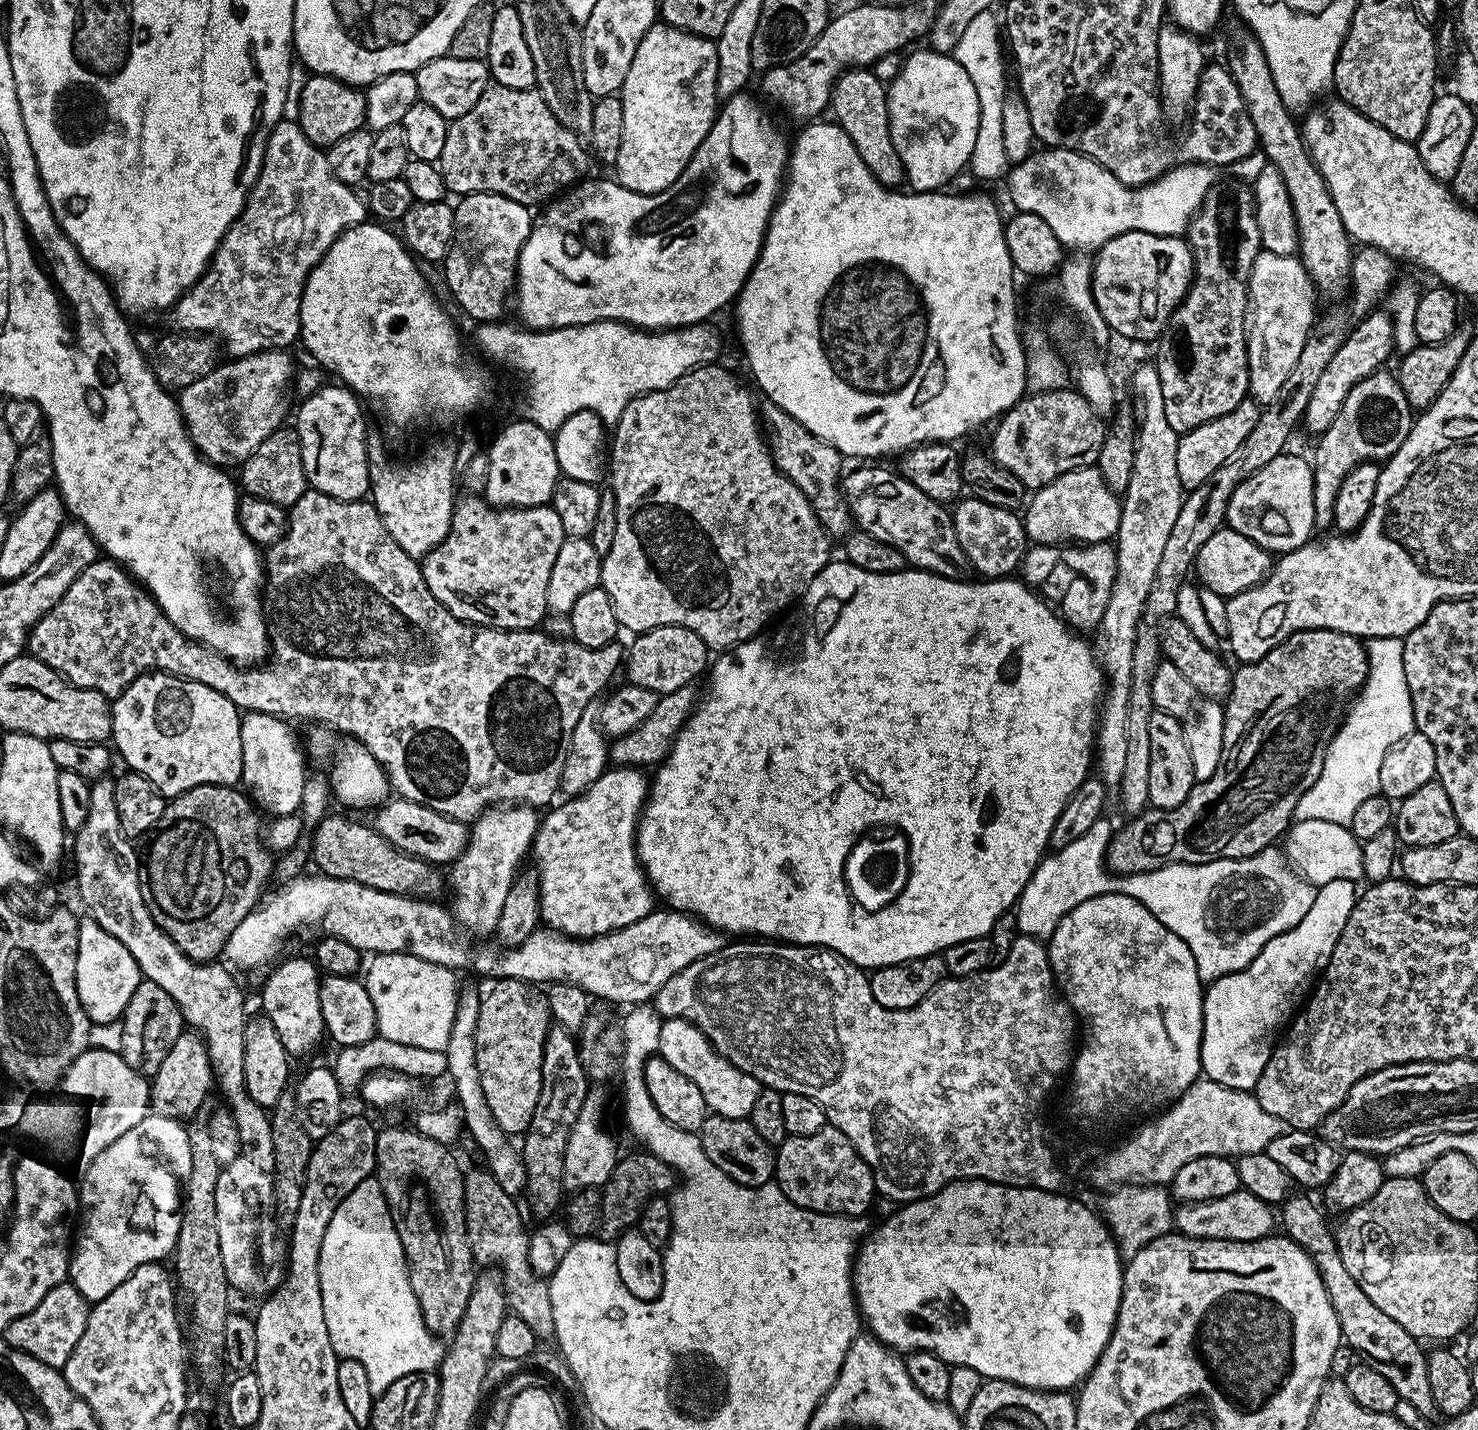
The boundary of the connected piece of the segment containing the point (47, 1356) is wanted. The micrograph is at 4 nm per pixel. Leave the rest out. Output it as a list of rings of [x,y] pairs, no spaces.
[[[70,1282],[54,1286],[30,1314],[18,1318],[6,1329],[2,1338],[12,1348],[19,1352],[38,1358],[38,1362],[46,1362],[46,1366],[63,1369],[64,1363],[78,1346],[78,1338],[82,1338],[82,1330],[86,1330],[90,1301]]]

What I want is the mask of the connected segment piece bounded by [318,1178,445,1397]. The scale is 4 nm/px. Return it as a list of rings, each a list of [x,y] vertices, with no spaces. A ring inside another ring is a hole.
[[[364,1180],[340,1203],[338,1210],[334,1210],[334,1218],[330,1218],[330,1226],[326,1226],[326,1238],[322,1238],[318,1274],[322,1314],[326,1314],[326,1330],[330,1330],[330,1346],[334,1346],[341,1360],[354,1360],[366,1366],[370,1390],[374,1395],[382,1395],[390,1382],[398,1382],[398,1378],[406,1378],[406,1374],[439,1369],[444,1360],[445,1345],[441,1337],[426,1326],[418,1298],[410,1286],[404,1247],[398,1238],[396,1223],[392,1220],[379,1180]]]

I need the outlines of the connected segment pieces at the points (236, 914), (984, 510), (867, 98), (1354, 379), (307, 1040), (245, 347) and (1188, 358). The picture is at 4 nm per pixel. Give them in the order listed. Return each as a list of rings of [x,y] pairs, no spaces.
[[[225,784],[192,787],[173,797],[165,805],[158,822],[136,842],[144,871],[143,898],[151,916],[174,944],[196,963],[211,963],[223,953],[230,934],[259,905],[262,890],[274,874],[276,862],[262,839],[259,811],[240,790]]]
[[[969,495],[967,499],[961,499],[955,505],[957,508],[951,509],[951,514],[958,543],[973,573],[984,578],[1011,577],[1019,569],[1030,547],[1021,513],[1002,510],[1002,506],[990,506],[990,502],[982,502],[977,496]]]
[[[850,68],[841,72],[832,86],[830,112],[833,112],[835,123],[839,124],[846,134],[850,134],[850,142],[854,142],[854,150],[858,150],[858,158],[866,162],[866,170],[878,183],[893,190],[905,183],[904,163],[894,150],[894,142],[890,138],[890,110],[888,109],[888,89],[886,84],[875,76],[868,68]]]
[[[1373,310],[1362,320],[1355,321],[1338,350],[1334,350],[1334,358],[1326,365],[1326,370],[1318,377],[1318,383],[1314,386],[1314,394],[1310,394],[1310,400],[1304,410],[1302,419],[1303,427],[1308,427],[1313,434],[1319,434],[1327,430],[1330,422],[1338,418],[1338,410],[1342,410],[1342,402],[1346,402],[1346,394],[1354,390],[1362,378],[1366,378],[1374,372],[1381,371],[1388,360],[1388,355],[1393,355],[1394,341],[1392,338],[1392,317],[1384,310]]]
[[[296,956],[293,960],[281,959],[275,965],[260,992],[260,1004],[263,1015],[274,1022],[278,1030],[278,1038],[282,1038],[282,1046],[289,1057],[308,1056],[325,1039],[324,1019],[322,1018],[322,1002],[320,1001],[321,969],[315,959]]]
[[[281,118],[276,125],[272,127],[272,133],[268,135],[268,141],[264,147],[264,161],[260,167],[258,178],[254,182],[254,186],[248,191],[248,201],[244,203],[244,209],[240,212],[240,217],[230,226],[230,230],[226,230],[226,234],[222,238],[222,242],[216,247],[216,252],[212,256],[212,260],[208,263],[208,269],[200,275],[200,280],[196,285],[179,300],[175,301],[176,308],[176,328],[197,334],[211,334],[213,337],[222,339],[228,343],[227,355],[232,358],[242,356],[252,356],[256,352],[270,352],[273,350],[284,350],[288,344],[297,343],[300,334],[300,307],[302,306],[302,294],[304,287],[308,281],[308,273],[312,271],[314,266],[318,266],[318,262],[328,251],[330,246],[334,246],[334,242],[347,228],[353,228],[359,224],[365,223],[369,219],[370,213],[367,203],[363,199],[356,197],[357,189],[355,187],[338,182],[338,178],[334,178],[334,174],[330,174],[330,162],[328,161],[325,149],[318,147],[314,142],[310,142],[310,138],[306,138],[306,134],[302,134],[300,125],[294,120],[286,120]]]
[[[1221,179],[1213,184],[1212,189],[1206,194],[1200,209],[1188,221],[1186,239],[1188,245],[1192,247],[1194,257],[1192,262],[1192,285],[1188,288],[1188,293],[1184,296],[1184,300],[1172,312],[1172,316],[1169,318],[1168,323],[1165,324],[1163,332],[1158,337],[1158,343],[1155,345],[1157,348],[1154,363],[1158,370],[1158,378],[1162,382],[1162,406],[1166,406],[1166,422],[1170,422],[1170,426],[1174,426],[1174,430],[1178,434],[1194,430],[1214,418],[1222,418],[1222,414],[1230,414],[1230,410],[1234,410],[1234,406],[1241,404],[1249,395],[1248,355],[1246,354],[1246,344],[1244,342],[1246,317],[1248,315],[1248,279],[1250,278],[1250,270],[1254,266],[1254,258],[1262,249],[1260,247],[1260,235],[1258,234],[1251,187],[1247,183],[1243,184],[1240,180],[1223,180]]]

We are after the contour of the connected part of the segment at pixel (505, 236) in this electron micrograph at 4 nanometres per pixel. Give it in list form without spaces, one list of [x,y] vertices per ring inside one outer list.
[[[471,192],[468,196],[459,197],[454,207],[454,240],[446,258],[442,261],[444,284],[456,299],[456,308],[464,312],[474,322],[496,322],[507,308],[510,308],[510,297],[516,287],[516,267],[522,254],[526,238],[530,238],[534,216],[531,216],[529,205],[519,204],[502,194],[489,192]]]

